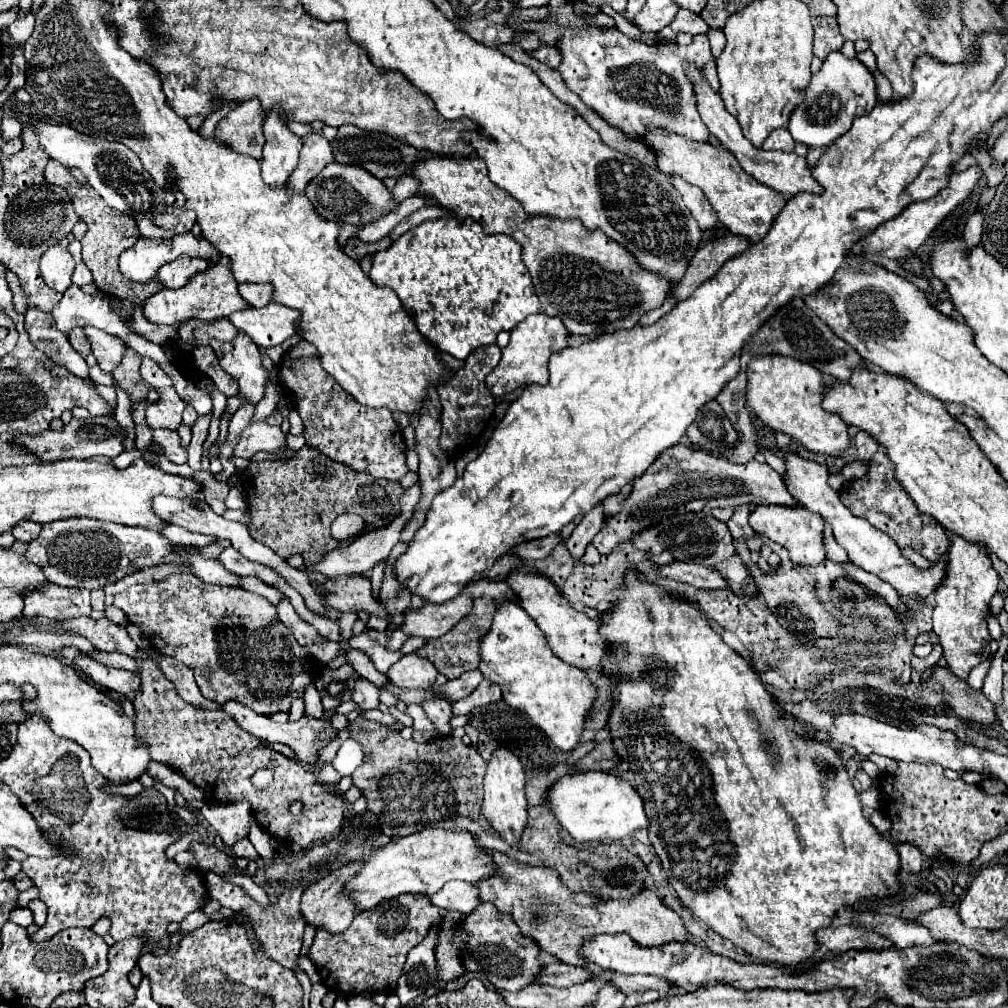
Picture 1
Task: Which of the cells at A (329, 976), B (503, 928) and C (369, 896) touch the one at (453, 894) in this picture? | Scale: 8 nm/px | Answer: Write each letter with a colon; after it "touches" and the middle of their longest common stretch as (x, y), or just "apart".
A: touches (435, 904)
B: touches (474, 909)
C: touches (453, 880)

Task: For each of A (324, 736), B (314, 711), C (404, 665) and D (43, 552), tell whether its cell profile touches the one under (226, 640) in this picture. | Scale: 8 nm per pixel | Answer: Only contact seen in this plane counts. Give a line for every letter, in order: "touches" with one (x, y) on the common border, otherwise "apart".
A: touches (247, 707)
B: touches (306, 689)
C: apart
D: touches (213, 584)

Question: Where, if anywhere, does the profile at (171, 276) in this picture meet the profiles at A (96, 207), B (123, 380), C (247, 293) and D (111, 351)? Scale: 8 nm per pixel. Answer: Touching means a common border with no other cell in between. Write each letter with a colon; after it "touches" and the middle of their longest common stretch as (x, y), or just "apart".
A: touches (160, 281)
B: apart
C: apart
D: apart

